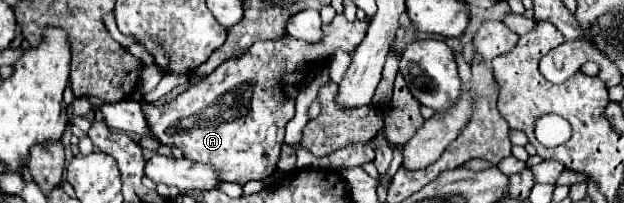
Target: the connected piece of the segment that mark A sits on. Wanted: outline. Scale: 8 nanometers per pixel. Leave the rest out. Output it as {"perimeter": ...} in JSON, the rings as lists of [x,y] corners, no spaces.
{"perimeter":[[[336,16],[324,26],[324,38],[316,46],[288,34],[274,42],[258,40],[244,56],[226,60],[208,80],[190,86],[170,104],[158,108],[140,100],[148,128],[160,144],[178,146],[192,162],[212,164],[224,182],[244,186],[250,180],[264,180],[276,170],[284,128],[294,118],[294,100],[308,76],[308,64],[330,58],[336,48],[354,52],[368,22],[368,18],[348,22],[344,16]]]}

